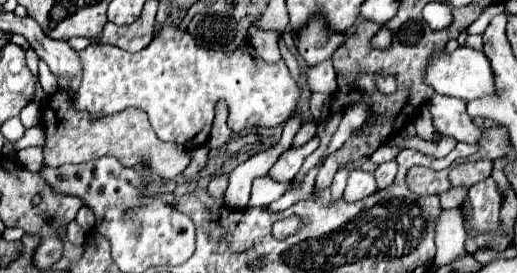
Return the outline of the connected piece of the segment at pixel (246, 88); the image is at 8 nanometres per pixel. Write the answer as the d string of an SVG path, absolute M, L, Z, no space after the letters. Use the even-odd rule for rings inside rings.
M165 27L143 51L129 53L113 45L89 45L85 51L79 53L83 61L83 81L73 99L79 111L95 113L97 117L111 115L123 111L127 107L139 107L149 115L149 121L155 135L161 141L181 143L187 149L193 149L201 143L207 143L211 123L213 123L213 109L219 99L225 99L229 105L229 129L235 135L249 133L257 127L277 127L283 125L297 109L299 101L299 87L289 75L289 69L283 61L265 63L253 47L243 43L233 53L223 51L209 51L197 47L193 37L187 31L177 27Z

